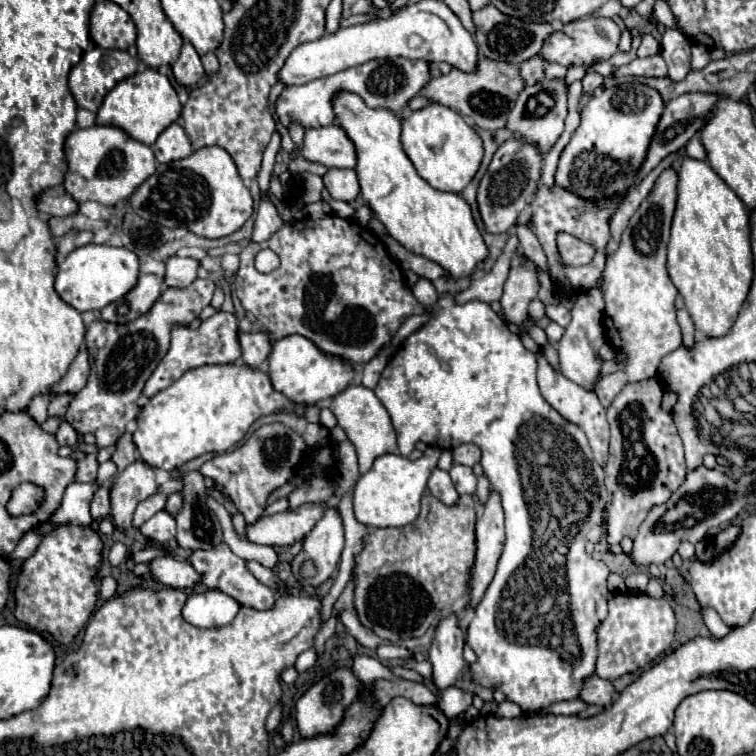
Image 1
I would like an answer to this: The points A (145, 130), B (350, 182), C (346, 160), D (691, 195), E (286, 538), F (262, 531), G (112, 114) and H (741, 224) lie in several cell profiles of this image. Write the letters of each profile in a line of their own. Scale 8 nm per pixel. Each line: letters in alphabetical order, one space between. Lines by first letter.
A G
B
C
D H
E F

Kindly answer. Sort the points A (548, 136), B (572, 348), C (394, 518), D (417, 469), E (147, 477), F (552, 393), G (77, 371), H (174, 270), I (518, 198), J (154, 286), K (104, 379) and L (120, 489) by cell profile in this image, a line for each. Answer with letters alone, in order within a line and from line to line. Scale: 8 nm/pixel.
A
B
C D
E L
F
G
H
I
J
K

